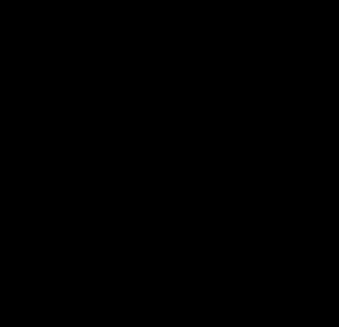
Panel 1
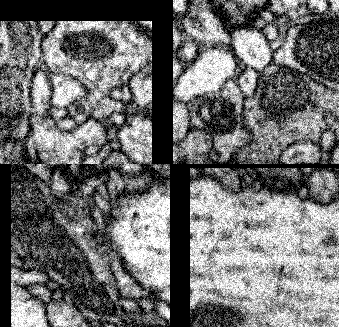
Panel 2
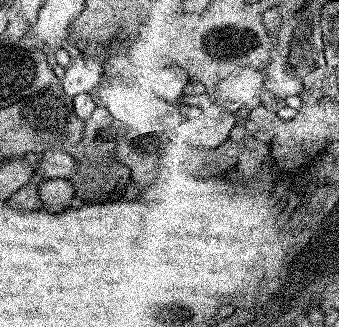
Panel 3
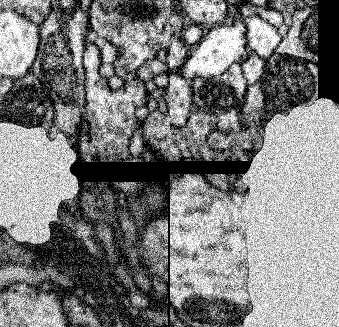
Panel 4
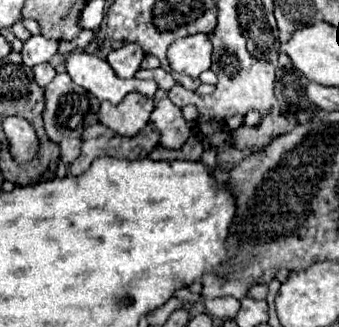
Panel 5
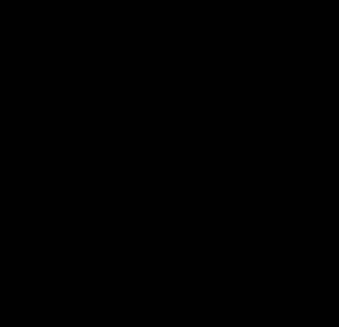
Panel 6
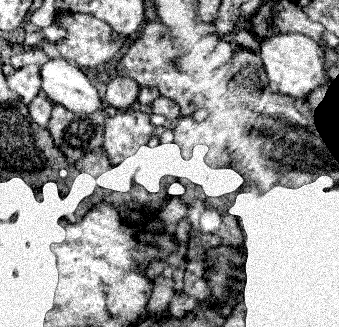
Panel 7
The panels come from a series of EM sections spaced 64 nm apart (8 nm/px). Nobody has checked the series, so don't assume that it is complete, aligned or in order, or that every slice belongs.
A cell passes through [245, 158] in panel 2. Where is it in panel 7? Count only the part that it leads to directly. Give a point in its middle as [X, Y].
[8, 145]

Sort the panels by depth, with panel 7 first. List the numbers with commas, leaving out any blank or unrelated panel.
7, 4, 2, 3, 5

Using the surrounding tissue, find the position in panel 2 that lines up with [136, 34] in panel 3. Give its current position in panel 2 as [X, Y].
[203, 4]

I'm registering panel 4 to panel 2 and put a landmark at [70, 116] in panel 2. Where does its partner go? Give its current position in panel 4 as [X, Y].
[118, 78]

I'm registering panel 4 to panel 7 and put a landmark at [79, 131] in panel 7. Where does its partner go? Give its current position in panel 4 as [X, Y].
[214, 90]

